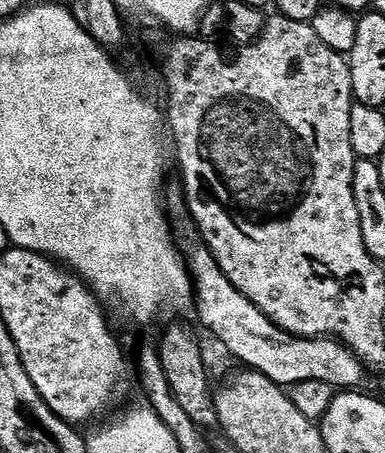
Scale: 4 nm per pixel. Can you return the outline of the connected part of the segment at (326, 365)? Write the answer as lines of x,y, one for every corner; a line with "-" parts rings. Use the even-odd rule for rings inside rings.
202,238
182,240
181,250
187,260
187,270
191,276
193,288
193,311
199,314
199,319
223,342
223,347
235,359
243,362
244,368
252,371
260,371
269,381
278,383
284,389
290,389
301,381
325,381
325,385
333,385
337,389
355,389
360,386
365,368
363,362
348,347
337,339
324,337
322,339
300,339
287,331
281,330
271,318
257,305
245,297
225,277
225,273
217,265
213,253
206,247

